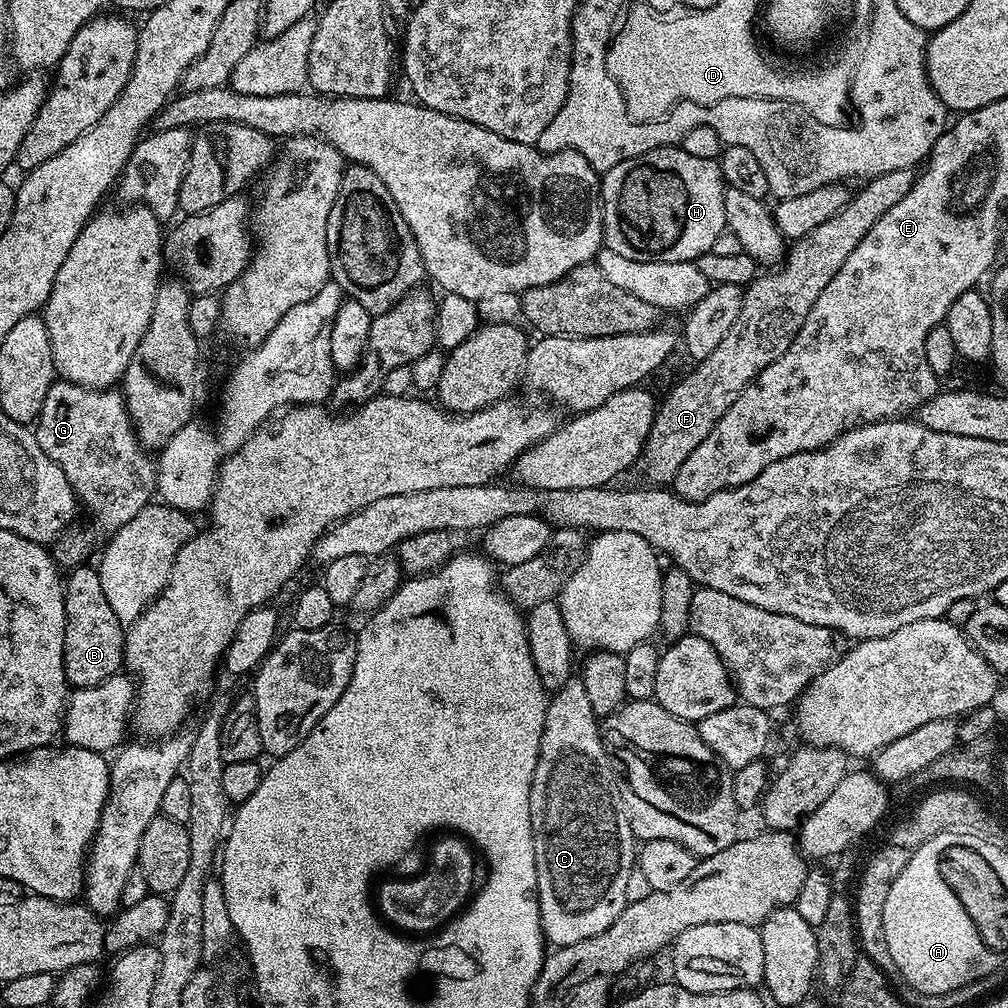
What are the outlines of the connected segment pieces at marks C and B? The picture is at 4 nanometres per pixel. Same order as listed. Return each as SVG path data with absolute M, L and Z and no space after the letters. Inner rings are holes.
M569 678L560 685L559 692L551 693L538 766L534 766L530 786L530 826L534 834L536 893L544 939L558 948L582 942L582 938L594 938L594 934L602 934L602 930L610 927L629 904L626 882L630 879L630 870L638 864L638 841L630 830L628 812L620 797L621 785L616 784L618 772L604 748L600 725L594 710L590 710L580 679Z
M77 566L67 573L63 581L64 613L64 673L73 689L98 686L106 678L117 675L124 662L125 625L106 602L102 578L95 567Z

